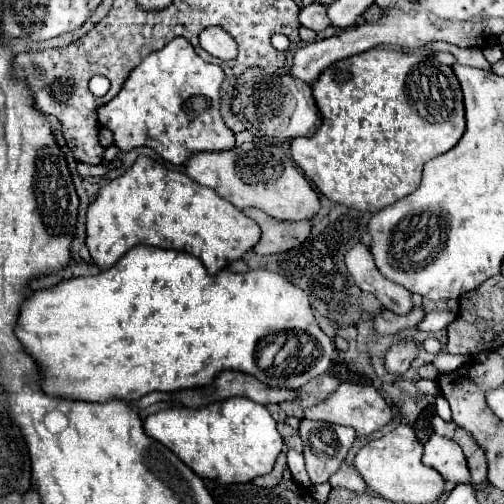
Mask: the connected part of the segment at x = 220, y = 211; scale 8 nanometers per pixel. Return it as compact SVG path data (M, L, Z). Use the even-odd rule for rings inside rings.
M138 156L134 166L108 182L86 212L86 246L98 268L110 268L138 244L180 250L202 260L214 276L230 262L240 260L260 240L260 228L242 210L202 188L190 176L168 170L152 158Z

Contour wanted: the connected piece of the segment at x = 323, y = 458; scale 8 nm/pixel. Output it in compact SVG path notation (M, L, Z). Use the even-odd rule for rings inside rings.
M302 420L300 438L304 442L306 470L312 484L324 484L340 468L348 450L356 440L356 432L348 426Z

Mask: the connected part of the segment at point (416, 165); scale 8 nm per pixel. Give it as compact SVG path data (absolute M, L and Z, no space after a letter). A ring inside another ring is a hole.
M372 48L366 50L362 54L338 60L334 64L330 64L312 84L312 94L316 100L316 106L320 108L322 114L322 126L318 128L318 132L312 138L294 138L290 142L290 152L292 152L292 160L302 168L302 172L316 184L316 188L330 198L332 202L356 208L356 210L364 210L364 212L378 212L390 204L394 204L396 200L412 194L418 186L420 186L420 178L422 178L422 166L424 162L428 162L434 156L440 156L444 152L448 152L452 146L458 144L458 140L464 134L464 100L462 100L462 88L460 82L452 70L452 66L444 66L440 64L432 54L428 52L420 52L420 54L410 54L410 52L402 52L402 50L388 50L388 48Z

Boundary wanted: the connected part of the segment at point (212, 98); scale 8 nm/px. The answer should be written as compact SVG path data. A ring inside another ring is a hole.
M174 38L128 74L118 96L98 108L98 122L114 134L114 146L122 152L148 146L172 164L186 164L196 152L230 150L234 132L224 126L218 108L222 80L220 66L204 62L186 38Z

